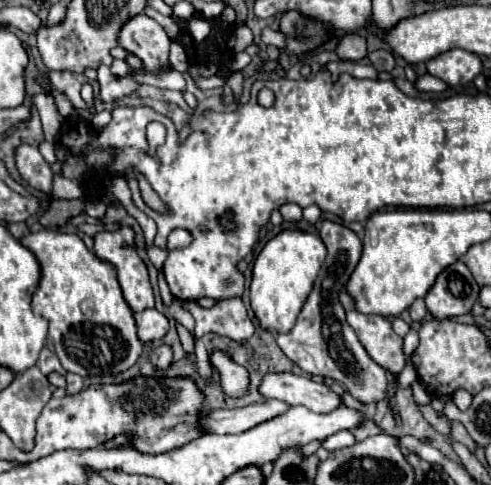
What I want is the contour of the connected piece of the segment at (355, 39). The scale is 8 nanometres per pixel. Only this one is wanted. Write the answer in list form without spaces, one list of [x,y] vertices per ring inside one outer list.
[[[347,34],[335,46],[335,54],[341,60],[359,60],[367,54],[367,40],[359,34]]]

